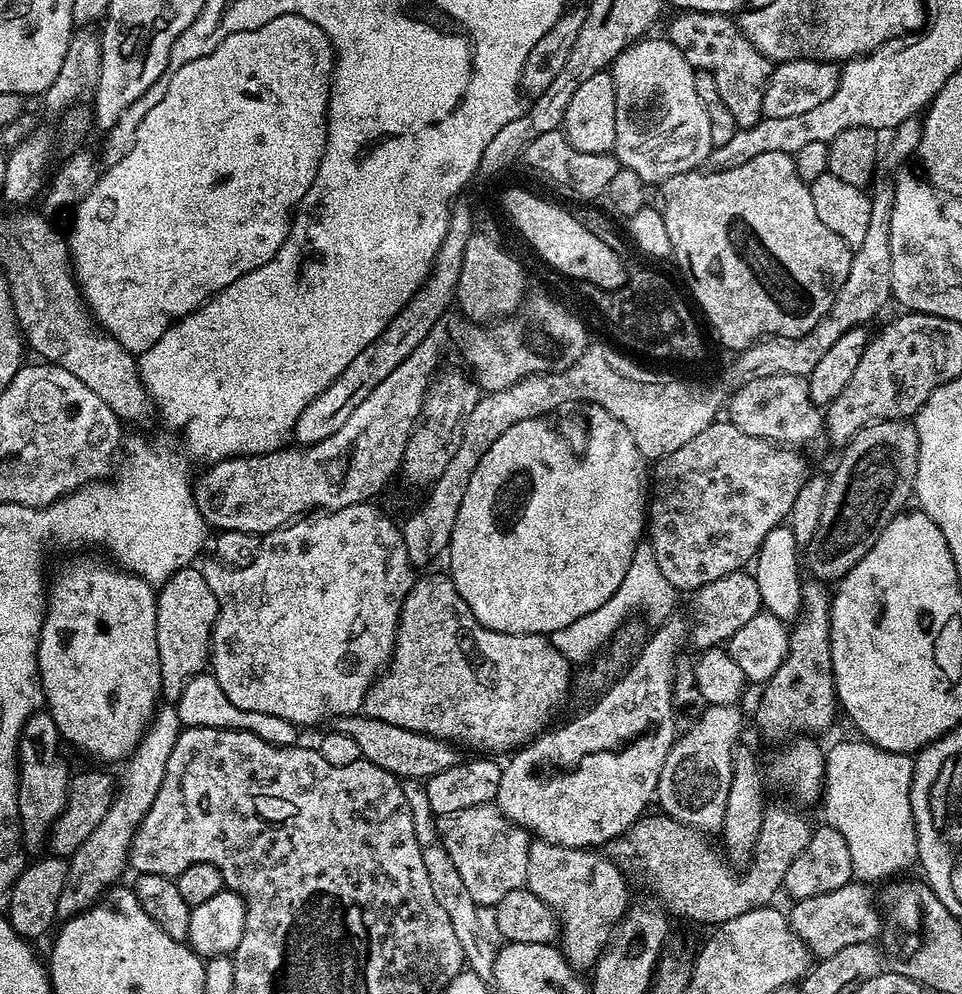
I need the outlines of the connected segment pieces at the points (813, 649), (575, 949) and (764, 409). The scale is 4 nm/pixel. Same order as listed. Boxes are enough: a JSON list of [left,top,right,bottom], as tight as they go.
[[756,580,837,742],[526,838,630,970],[727,374,825,449]]

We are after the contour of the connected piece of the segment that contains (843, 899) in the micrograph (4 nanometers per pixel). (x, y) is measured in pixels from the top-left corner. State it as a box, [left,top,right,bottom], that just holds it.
[786,882,882,958]

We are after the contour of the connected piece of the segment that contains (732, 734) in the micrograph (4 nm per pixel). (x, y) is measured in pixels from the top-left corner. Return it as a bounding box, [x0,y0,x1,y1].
[654,704,744,834]

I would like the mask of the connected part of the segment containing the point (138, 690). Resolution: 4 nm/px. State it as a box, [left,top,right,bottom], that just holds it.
[36,554,162,762]

